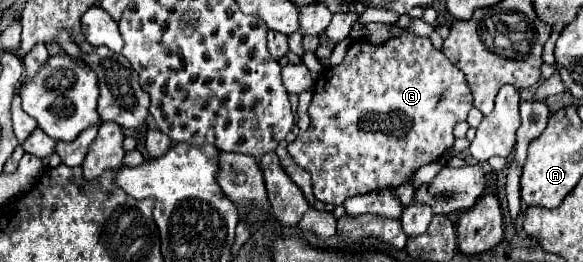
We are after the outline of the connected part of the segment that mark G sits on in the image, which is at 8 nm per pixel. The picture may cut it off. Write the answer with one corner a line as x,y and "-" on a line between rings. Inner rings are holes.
405,32
381,46
373,46
363,37
349,46
347,56
339,66
323,70
321,90
313,90
309,106
311,126
289,144
289,154
313,176
315,198
319,202
341,206
351,196
389,188
389,184
401,186
411,172
439,160
453,146
455,124
463,122
471,108
471,90
465,74
449,64
443,52
433,48
429,38

